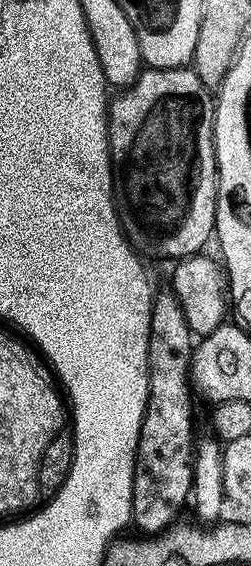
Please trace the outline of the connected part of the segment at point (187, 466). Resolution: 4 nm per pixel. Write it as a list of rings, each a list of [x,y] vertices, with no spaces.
[[[172,291],[157,292],[153,298],[151,313],[151,335],[148,340],[148,403],[144,412],[142,427],[139,431],[139,443],[136,448],[135,477],[131,489],[131,511],[134,525],[138,525],[145,534],[156,535],[171,524],[178,509],[189,498],[194,475],[192,439],[192,415],[190,409],[190,366],[194,337],[187,325],[187,319],[180,301]]]

